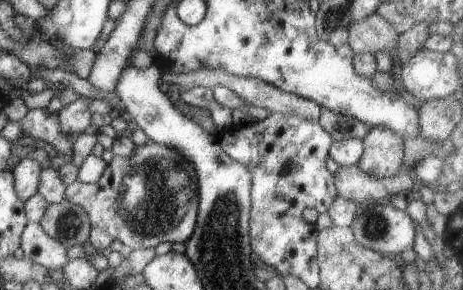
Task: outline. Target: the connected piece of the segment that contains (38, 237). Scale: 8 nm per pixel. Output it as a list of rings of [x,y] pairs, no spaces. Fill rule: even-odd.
[[[28,222],[20,238],[20,248],[25,258],[47,270],[59,270],[69,261],[68,249],[52,239],[39,222]]]

